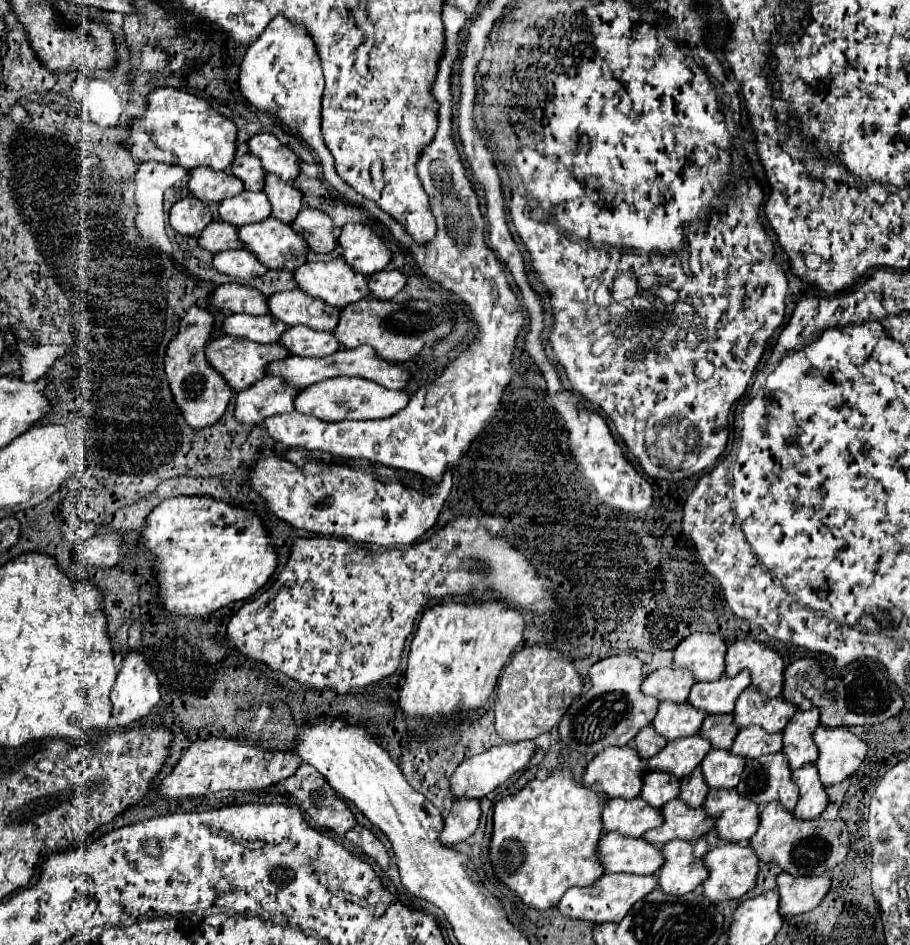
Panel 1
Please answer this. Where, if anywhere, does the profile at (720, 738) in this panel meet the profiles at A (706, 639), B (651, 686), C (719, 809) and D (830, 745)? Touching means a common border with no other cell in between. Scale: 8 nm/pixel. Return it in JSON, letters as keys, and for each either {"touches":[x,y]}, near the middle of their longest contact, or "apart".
{"A":"apart","B":"apart","C":"apart","D":"apart"}

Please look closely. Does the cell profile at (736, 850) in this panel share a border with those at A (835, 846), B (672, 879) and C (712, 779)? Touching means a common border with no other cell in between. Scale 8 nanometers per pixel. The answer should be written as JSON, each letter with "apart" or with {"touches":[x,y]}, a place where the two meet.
{"A":{"touches":[753,851]},"B":{"touches":[706,870]},"C":"apart"}

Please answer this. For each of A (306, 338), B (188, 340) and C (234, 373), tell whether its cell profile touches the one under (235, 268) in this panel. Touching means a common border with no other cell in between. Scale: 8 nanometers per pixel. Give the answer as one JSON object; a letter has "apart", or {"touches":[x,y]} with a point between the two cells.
{"A":"apart","B":"apart","C":"apart"}

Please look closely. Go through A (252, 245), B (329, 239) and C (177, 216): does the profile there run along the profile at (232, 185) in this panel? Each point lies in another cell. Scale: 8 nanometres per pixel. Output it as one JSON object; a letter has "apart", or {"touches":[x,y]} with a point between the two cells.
{"A":"apart","B":"apart","C":{"touches":[198,199]}}

